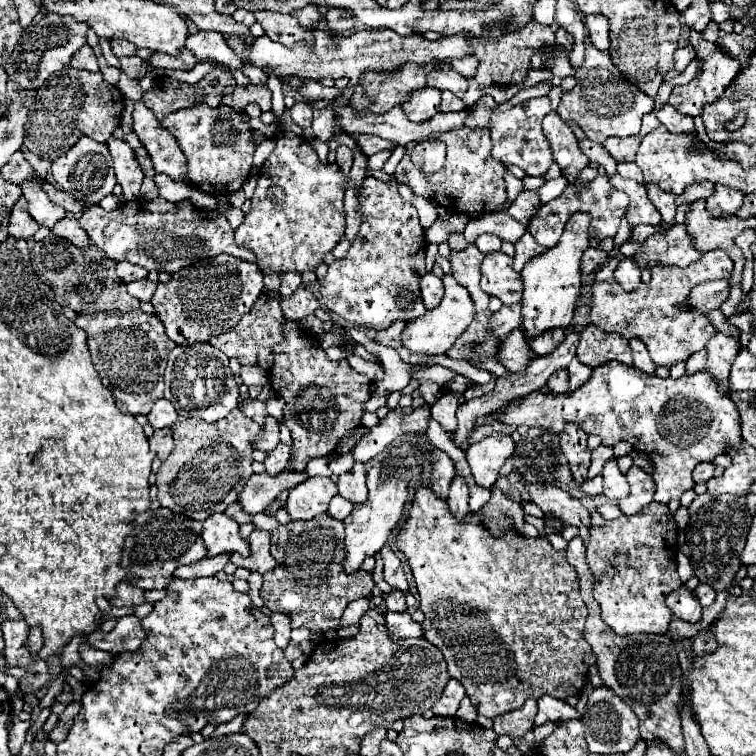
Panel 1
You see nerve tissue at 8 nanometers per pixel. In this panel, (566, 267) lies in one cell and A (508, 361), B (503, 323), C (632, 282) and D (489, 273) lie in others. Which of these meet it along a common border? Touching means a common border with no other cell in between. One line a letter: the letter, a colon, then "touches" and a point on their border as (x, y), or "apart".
A: touches (524, 333)
B: touches (521, 314)
C: apart
D: touches (522, 286)

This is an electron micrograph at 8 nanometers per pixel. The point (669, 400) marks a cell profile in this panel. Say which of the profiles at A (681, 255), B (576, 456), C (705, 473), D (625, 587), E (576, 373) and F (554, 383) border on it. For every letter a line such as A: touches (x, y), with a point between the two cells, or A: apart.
A: apart
B: touches (574, 425)
C: touches (696, 466)
D: touches (660, 502)
E: touches (584, 382)
F: touches (562, 393)

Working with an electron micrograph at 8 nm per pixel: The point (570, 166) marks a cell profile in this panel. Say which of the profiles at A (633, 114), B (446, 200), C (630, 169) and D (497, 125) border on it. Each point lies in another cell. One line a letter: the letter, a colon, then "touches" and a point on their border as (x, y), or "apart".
A: touches (561, 117)
B: apart
C: apart
D: touches (545, 136)

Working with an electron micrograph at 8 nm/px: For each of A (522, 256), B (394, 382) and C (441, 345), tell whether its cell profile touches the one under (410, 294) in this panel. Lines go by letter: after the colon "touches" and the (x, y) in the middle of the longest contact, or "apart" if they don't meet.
A: apart
B: touches (359, 327)
C: touches (417, 317)

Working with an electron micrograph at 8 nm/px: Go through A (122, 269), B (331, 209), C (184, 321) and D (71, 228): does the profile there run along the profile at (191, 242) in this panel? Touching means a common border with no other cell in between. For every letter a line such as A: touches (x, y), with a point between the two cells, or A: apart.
A: touches (133, 263)
B: touches (243, 247)
C: touches (214, 256)
D: touches (84, 230)

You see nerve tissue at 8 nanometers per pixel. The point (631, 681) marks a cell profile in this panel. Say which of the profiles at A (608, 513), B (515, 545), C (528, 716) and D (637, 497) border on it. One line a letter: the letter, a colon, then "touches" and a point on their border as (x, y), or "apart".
A: apart
B: touches (582, 601)
C: apart
D: apart

